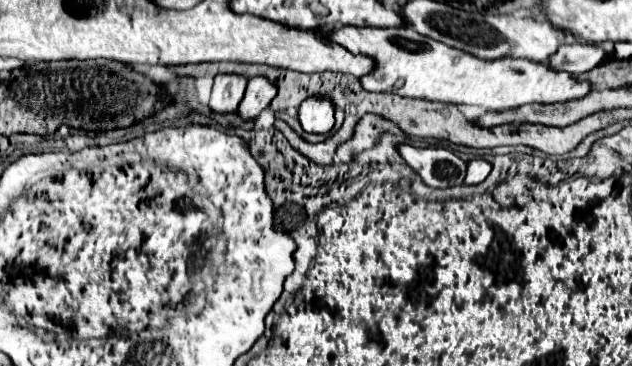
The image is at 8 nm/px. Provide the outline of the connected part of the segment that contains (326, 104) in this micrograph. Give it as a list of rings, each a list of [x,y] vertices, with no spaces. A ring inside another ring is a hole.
[[[308,97],[298,111],[300,125],[306,133],[330,133],[334,127],[334,105],[328,99]]]

